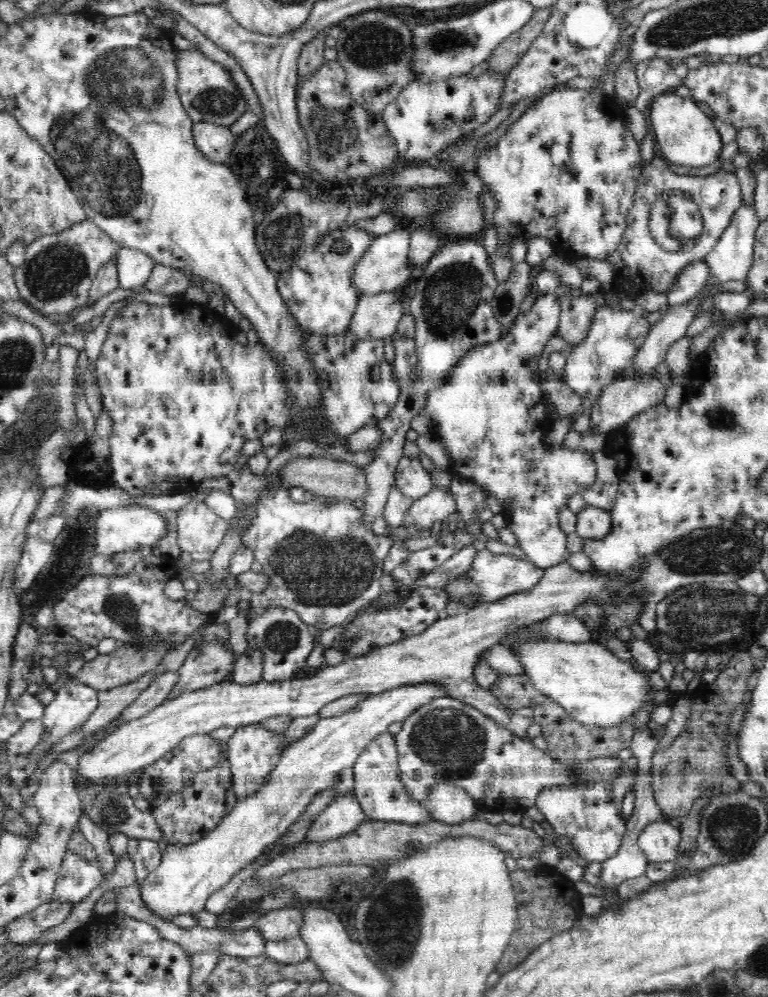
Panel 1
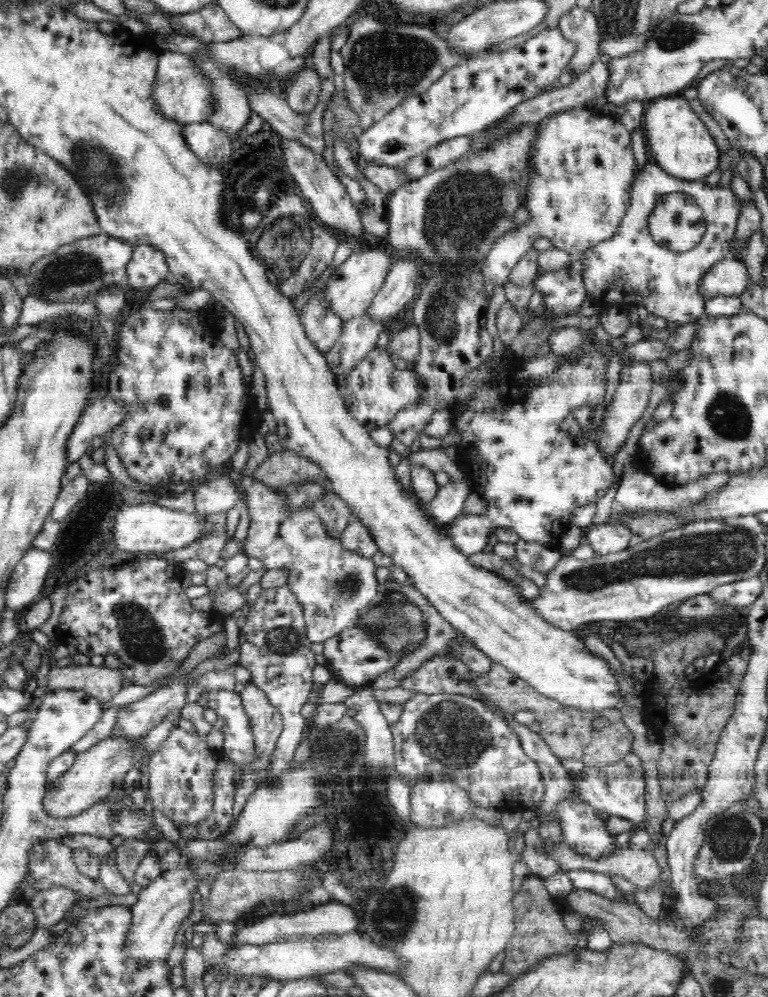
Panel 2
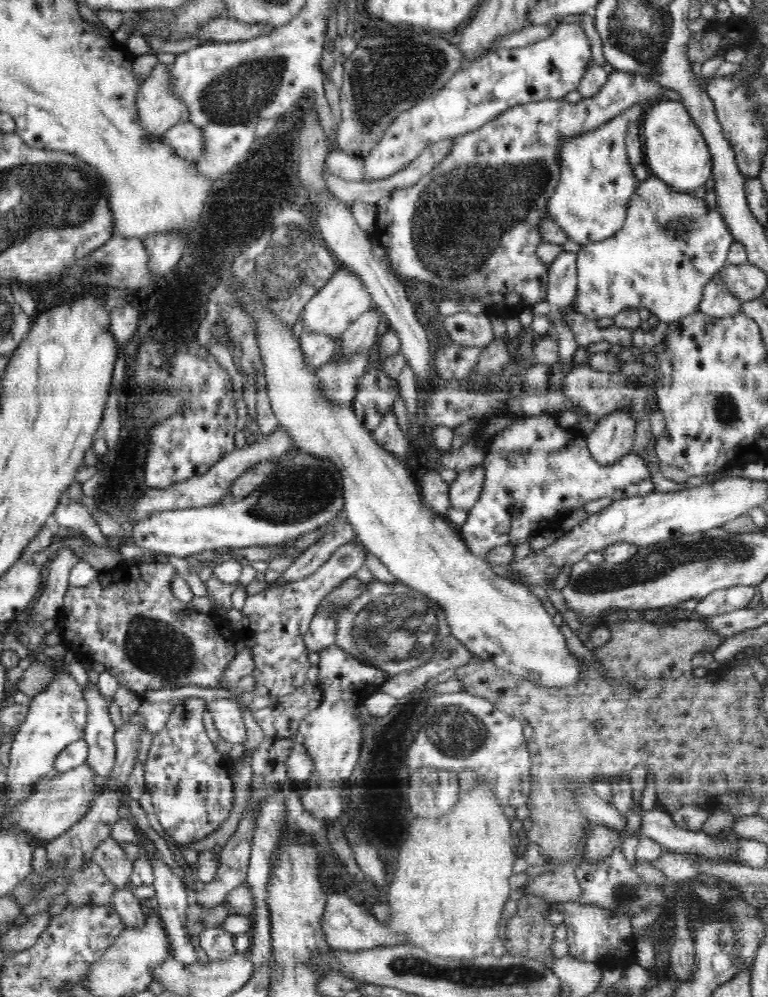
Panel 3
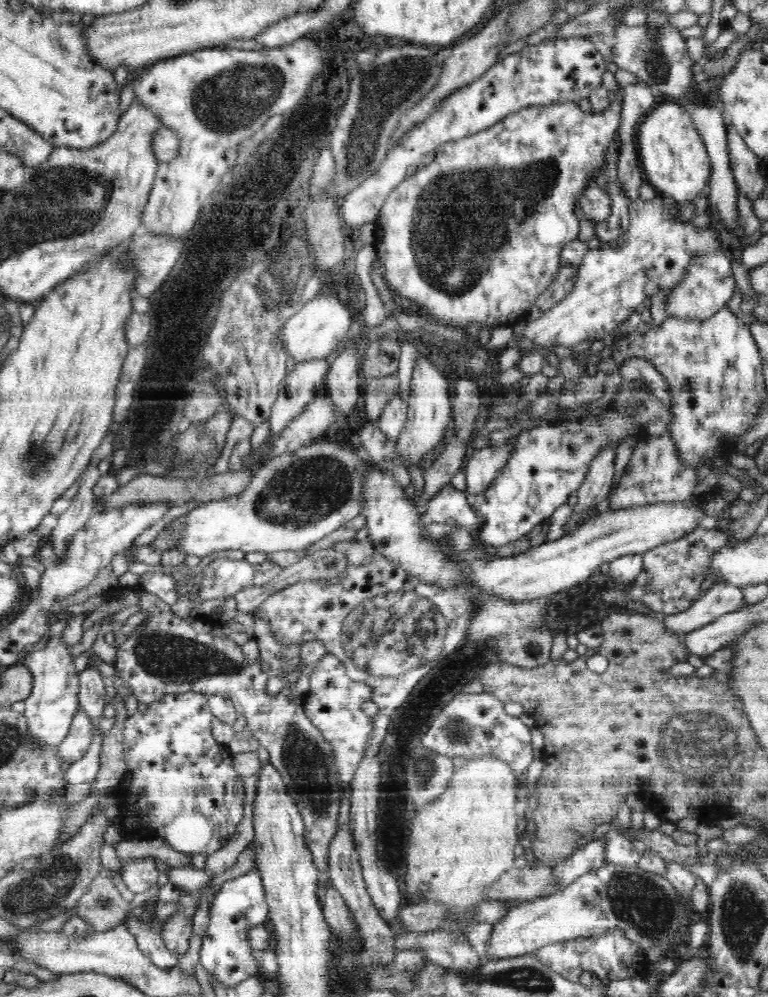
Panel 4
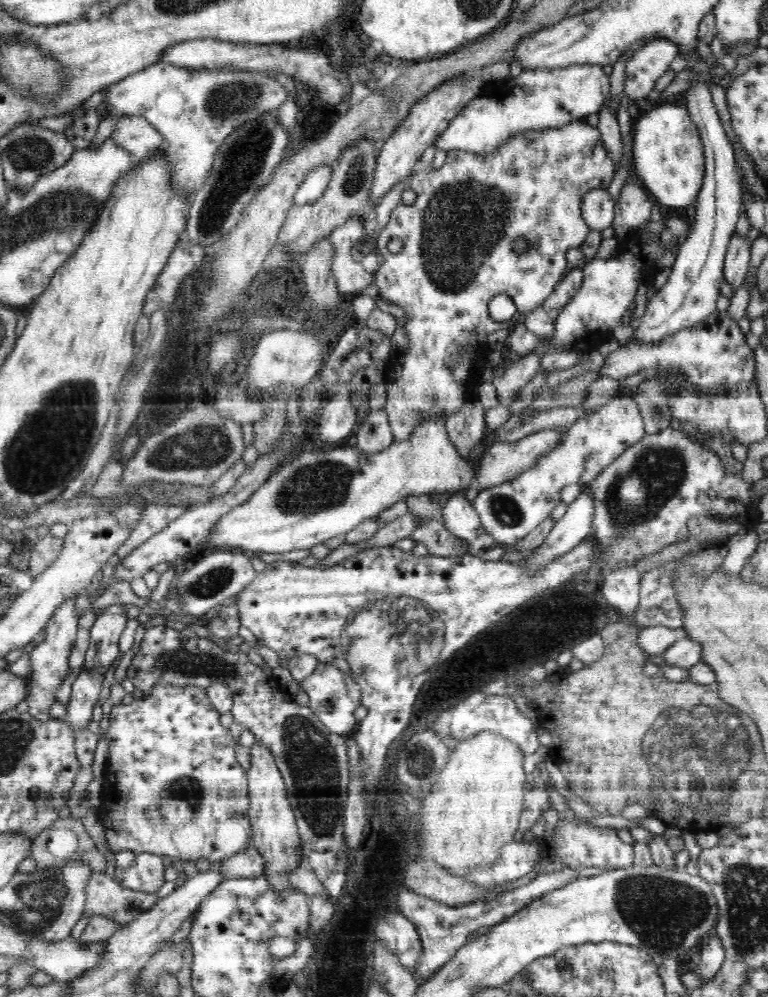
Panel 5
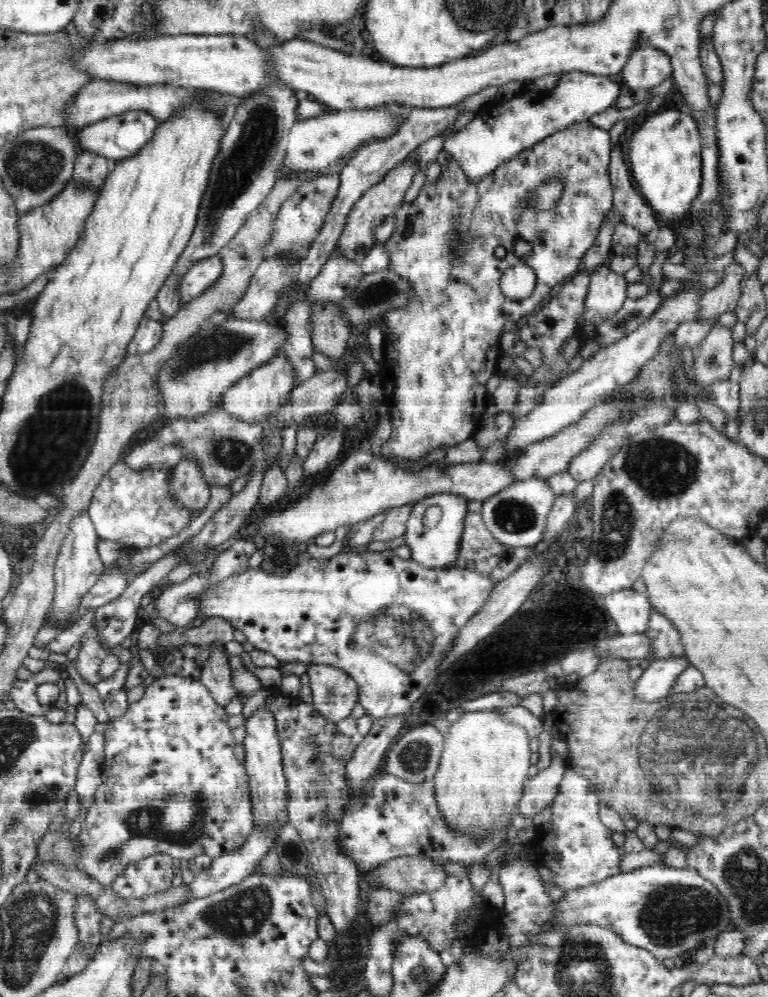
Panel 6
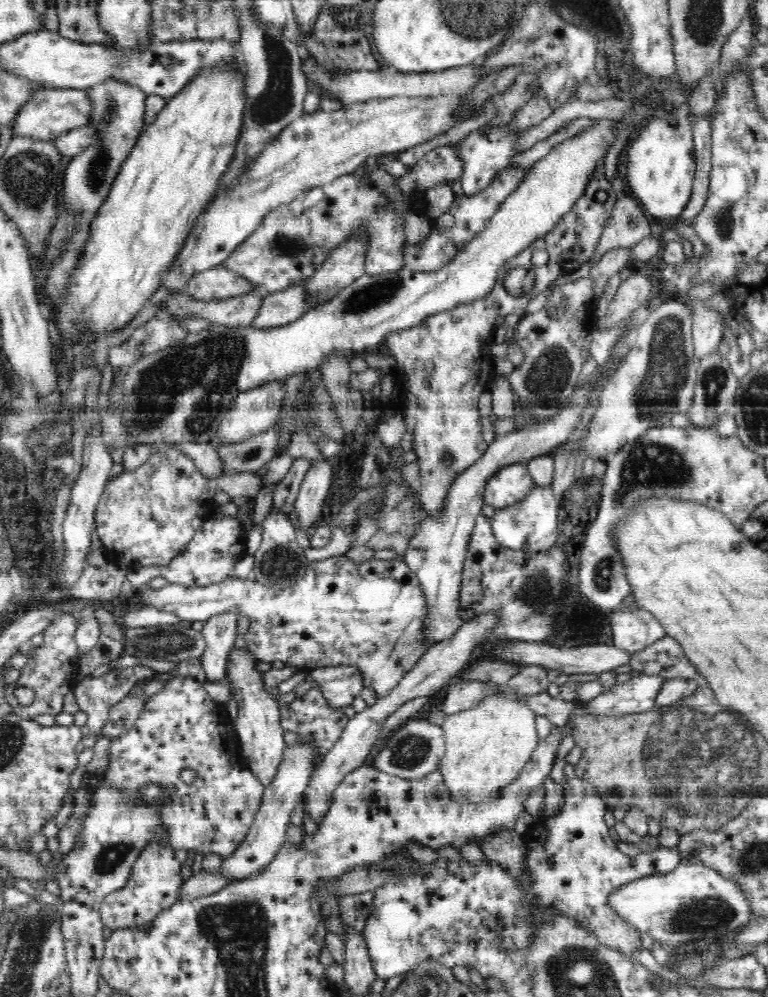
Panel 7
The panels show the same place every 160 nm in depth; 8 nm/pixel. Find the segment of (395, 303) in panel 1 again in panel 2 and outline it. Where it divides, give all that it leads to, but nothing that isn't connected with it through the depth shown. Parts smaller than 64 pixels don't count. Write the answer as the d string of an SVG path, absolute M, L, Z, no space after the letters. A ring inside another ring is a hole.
M368 312L343 323L338 340L324 354L335 378L342 380L349 370L356 368L357 364L376 348L378 336L384 331L384 321L370 319Z

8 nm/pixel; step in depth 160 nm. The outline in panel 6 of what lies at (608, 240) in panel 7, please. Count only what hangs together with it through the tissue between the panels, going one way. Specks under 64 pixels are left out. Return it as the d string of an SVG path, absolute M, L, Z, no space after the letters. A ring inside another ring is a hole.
M619 144L611 148L609 175L613 186L615 227L627 224L644 234L659 227L656 213L632 185L630 168Z

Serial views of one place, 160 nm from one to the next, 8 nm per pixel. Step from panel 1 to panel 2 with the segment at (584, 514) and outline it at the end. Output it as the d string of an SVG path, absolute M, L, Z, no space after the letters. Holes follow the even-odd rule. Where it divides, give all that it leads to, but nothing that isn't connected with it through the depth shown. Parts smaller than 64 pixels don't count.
M609 521L603 524L590 524L585 542L601 555L616 554L629 548L631 540L634 540L633 536L626 525L618 521Z

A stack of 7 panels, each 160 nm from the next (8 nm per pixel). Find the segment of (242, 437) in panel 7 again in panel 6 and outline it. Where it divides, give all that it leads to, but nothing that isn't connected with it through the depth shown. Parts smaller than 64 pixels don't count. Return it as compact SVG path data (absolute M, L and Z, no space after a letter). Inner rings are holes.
M276 353L270 361L251 370L245 377L235 382L222 396L222 409L231 416L249 424L266 423L279 406L290 400L294 388L294 367L284 353Z

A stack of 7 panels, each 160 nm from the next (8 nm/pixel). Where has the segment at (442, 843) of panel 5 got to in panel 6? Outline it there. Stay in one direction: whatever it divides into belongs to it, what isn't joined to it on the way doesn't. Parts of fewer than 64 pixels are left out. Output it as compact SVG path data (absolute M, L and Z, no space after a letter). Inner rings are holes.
M496 710L466 712L462 718L452 722L445 735L440 766L432 780L436 804L444 822L477 840L488 840L492 834L504 830L510 824L510 818L519 812L518 802L522 798L525 782L532 774L531 756L526 731L513 722L503 720Z

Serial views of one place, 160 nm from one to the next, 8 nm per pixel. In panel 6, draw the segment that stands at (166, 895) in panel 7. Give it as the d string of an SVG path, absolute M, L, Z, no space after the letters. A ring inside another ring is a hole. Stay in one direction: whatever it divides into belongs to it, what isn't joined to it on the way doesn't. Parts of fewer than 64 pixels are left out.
M160 852L130 863L110 887L121 900L140 900L172 887L176 872L177 861Z

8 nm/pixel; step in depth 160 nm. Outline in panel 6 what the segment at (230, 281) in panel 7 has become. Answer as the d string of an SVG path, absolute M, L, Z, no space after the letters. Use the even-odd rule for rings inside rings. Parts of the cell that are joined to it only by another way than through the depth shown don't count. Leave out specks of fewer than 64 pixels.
M217 256L194 262L189 271L179 280L179 295L182 304L192 302L215 285L222 271L223 264Z

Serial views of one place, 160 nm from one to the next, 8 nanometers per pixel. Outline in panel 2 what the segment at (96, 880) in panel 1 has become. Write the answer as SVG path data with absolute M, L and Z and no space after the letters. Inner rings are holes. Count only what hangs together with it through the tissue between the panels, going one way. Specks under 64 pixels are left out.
M56 885L48 891L38 891L28 906L31 906L36 914L37 928L49 928L63 920L78 900L75 890Z

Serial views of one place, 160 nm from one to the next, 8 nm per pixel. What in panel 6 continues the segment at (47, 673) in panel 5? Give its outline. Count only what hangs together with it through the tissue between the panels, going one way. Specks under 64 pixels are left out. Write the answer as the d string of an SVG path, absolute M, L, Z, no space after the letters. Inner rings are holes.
M78 512L76 518L72 518L70 530L66 534L66 540L62 543L62 549L54 570L56 586L49 612L55 616L55 620L57 620L55 626L58 628L65 628L66 622L76 612L82 612L80 609L82 596L94 586L94 583L106 570L106 566L102 563L97 549L99 539L91 518L86 512Z

